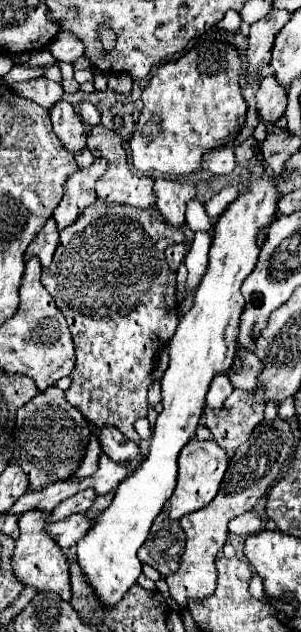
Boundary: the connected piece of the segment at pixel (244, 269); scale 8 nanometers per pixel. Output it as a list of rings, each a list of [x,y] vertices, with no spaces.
[[[257,159],[247,179],[247,191],[229,203],[215,223],[207,271],[195,289],[191,309],[181,315],[177,331],[169,341],[171,361],[161,379],[163,411],[153,429],[151,451],[143,459],[143,465],[119,483],[113,503],[95,519],[89,533],[77,543],[77,563],[95,597],[105,607],[115,607],[141,575],[137,549],[145,543],[155,517],[175,489],[179,451],[195,435],[213,375],[229,369],[235,359],[235,333],[239,313],[243,311],[241,285],[255,269],[261,249],[257,239],[259,233],[273,223],[279,197],[273,177],[265,171],[263,159]]]

